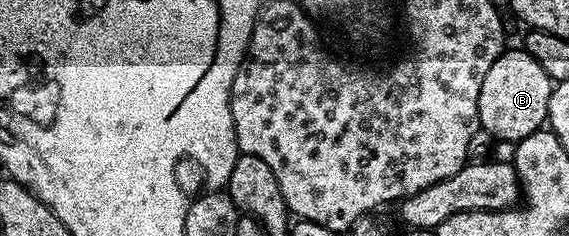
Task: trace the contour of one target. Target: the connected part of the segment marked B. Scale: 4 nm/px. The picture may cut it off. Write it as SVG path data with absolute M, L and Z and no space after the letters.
M522 49L504 50L502 55L493 61L485 81L481 81L479 98L479 126L485 132L496 135L499 139L518 141L529 137L529 133L540 130L547 123L547 110L553 80Z

